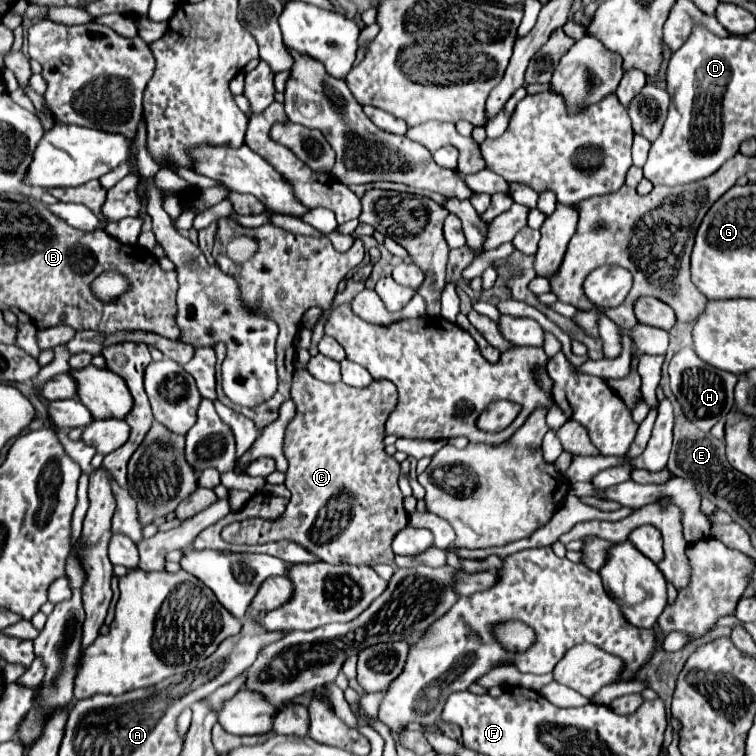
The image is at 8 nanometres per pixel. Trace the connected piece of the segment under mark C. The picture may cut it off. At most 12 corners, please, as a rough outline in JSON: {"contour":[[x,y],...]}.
{"contour":[[292,378],[290,502],[222,530],[392,564],[396,388]]}

